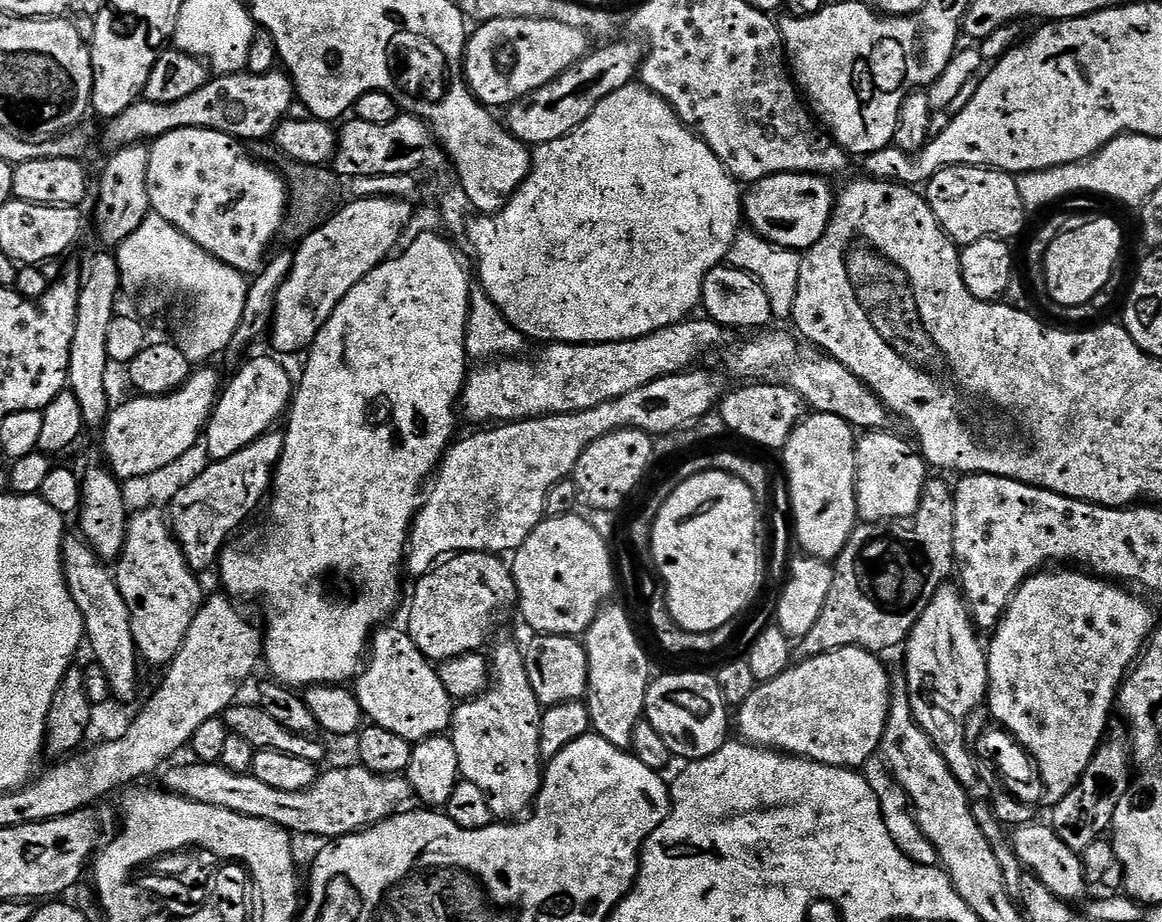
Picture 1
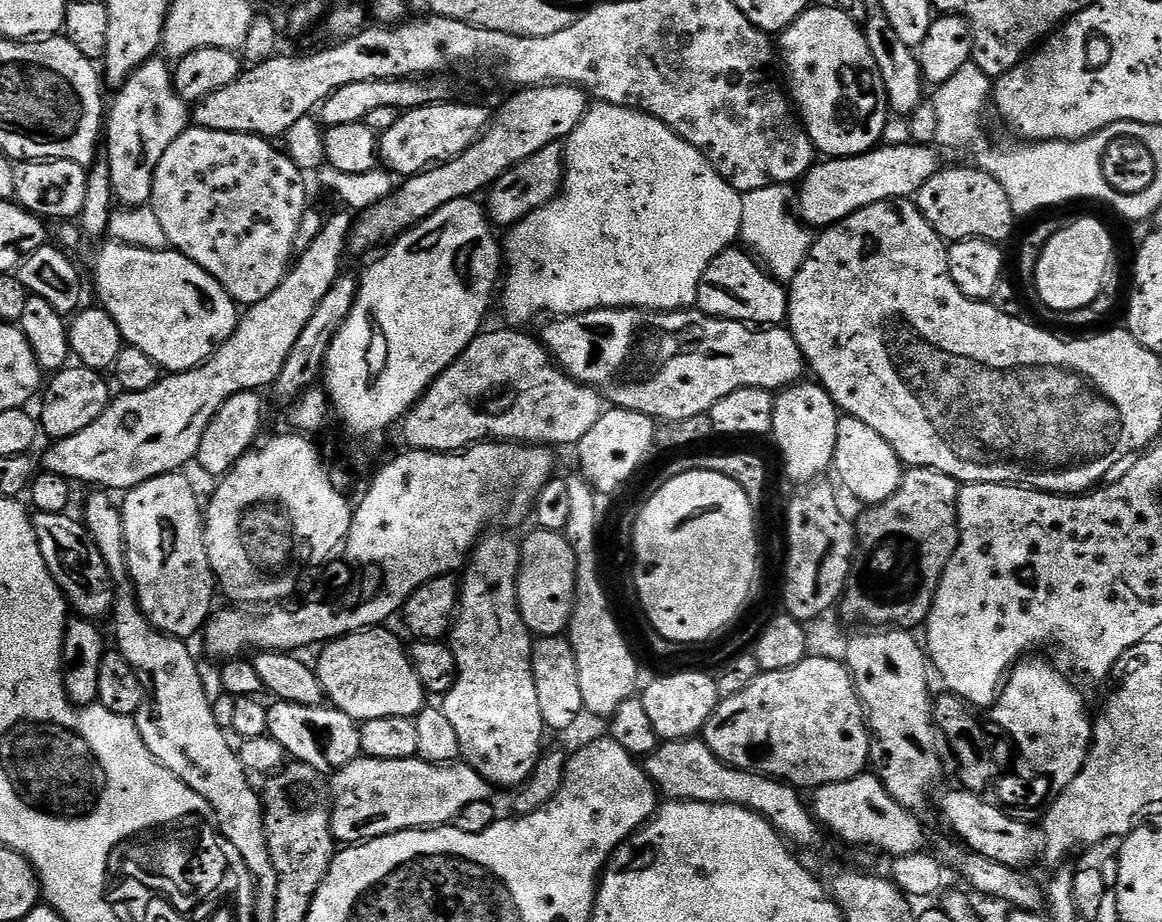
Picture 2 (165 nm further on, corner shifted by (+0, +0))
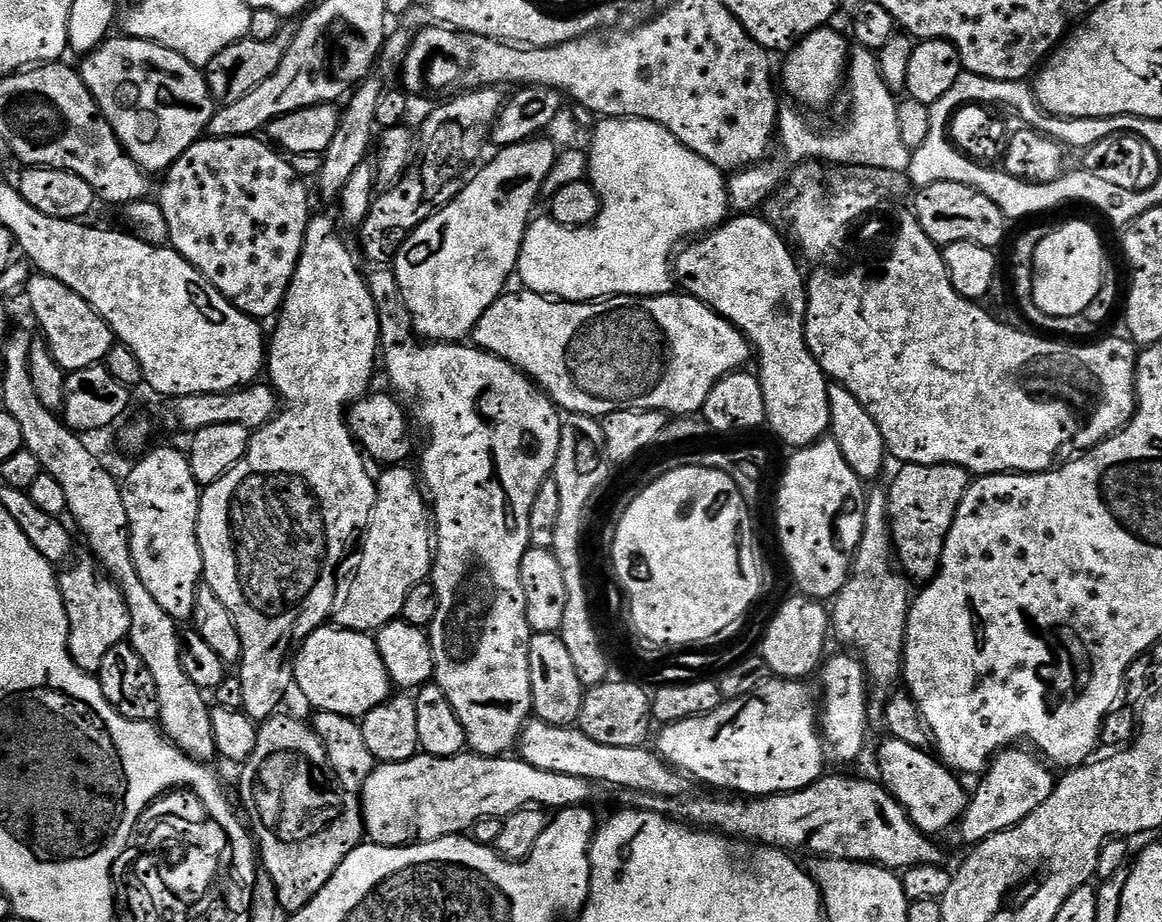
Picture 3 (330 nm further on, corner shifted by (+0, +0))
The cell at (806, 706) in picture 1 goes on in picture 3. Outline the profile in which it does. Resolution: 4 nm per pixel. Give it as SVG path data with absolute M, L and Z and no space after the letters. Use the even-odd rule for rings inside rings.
M770 678L758 690L754 690L750 694L746 694L737 700L724 700L719 708L715 708L710 714L705 716L695 716L694 718L686 718L682 722L674 722L673 724L665 724L659 729L658 735L654 740L655 751L659 752L667 764L671 764L673 768L679 768L685 776L693 781L701 780L704 784L709 784L712 788L725 788L725 793L739 794L744 798L759 798L762 796L778 796L781 792L797 792L806 786L810 786L815 780L825 775L824 756L826 760L826 741L822 735L821 729L818 727L818 704L808 693L807 683L799 680L785 680L783 678Z

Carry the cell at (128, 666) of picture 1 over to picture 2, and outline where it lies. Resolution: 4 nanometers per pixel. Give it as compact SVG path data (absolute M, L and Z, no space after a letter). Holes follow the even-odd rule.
M36 512L32 516L34 534L40 543L42 558L46 558L46 566L54 578L54 582L64 592L71 611L77 617L93 622L103 621L103 616L113 611L116 607L117 587L112 583L112 575L94 542L79 519L72 514L59 512L46 514Z

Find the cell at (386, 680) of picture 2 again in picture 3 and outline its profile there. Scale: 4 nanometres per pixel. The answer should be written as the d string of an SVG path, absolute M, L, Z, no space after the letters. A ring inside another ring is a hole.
M335 626L314 629L300 645L294 661L294 684L316 712L353 718L364 717L394 692L375 639L366 632L351 632Z

